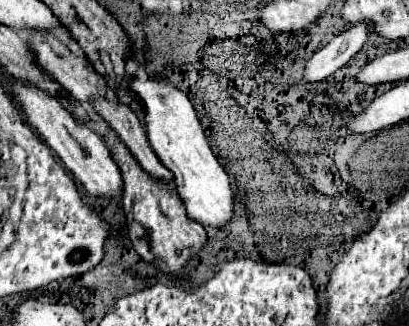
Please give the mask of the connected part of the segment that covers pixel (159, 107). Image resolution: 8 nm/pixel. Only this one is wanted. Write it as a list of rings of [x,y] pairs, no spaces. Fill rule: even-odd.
[[[164,76],[150,78],[148,82],[138,82],[136,78],[132,78],[126,88],[132,90],[144,104],[142,124],[148,142],[158,160],[172,172],[176,192],[184,202],[188,216],[192,220],[198,220],[200,224],[222,228],[232,216],[234,192],[230,188],[224,166],[218,162],[216,154],[208,146],[208,138],[188,96],[180,92],[174,84],[166,82]]]

